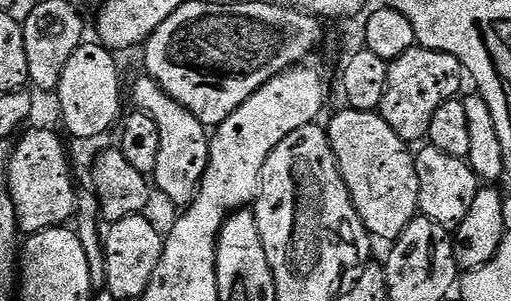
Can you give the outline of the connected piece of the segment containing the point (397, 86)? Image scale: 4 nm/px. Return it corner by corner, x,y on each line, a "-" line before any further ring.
422,47
405,51
405,55
401,55
389,64
389,87
385,91
381,110
385,123
389,123
393,131
397,131
402,141
414,143
420,140
422,142
429,131
429,123
433,123
433,115
437,115
437,107
441,107
441,103
446,101
454,101
460,96
459,88
463,85
463,77
465,81
464,67
453,55

